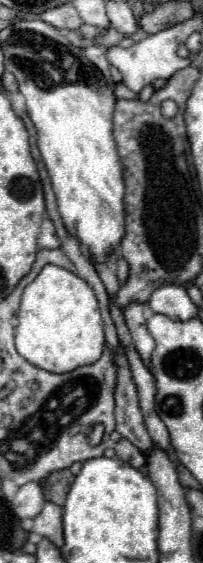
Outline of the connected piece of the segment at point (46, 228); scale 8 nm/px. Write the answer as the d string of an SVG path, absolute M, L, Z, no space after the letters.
M44 220L40 226L40 234L38 234L38 248L60 248L60 242L56 238L56 230L52 220Z

